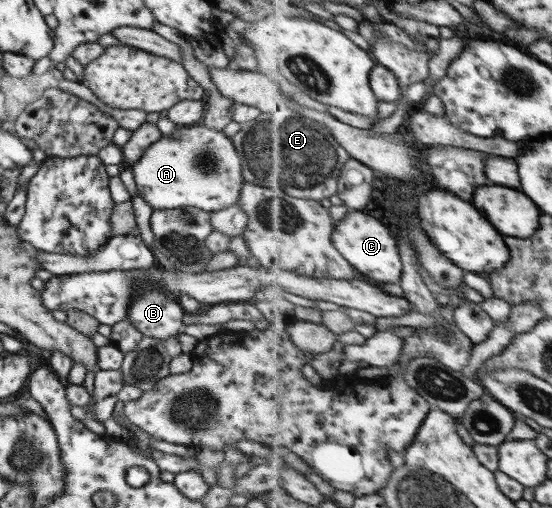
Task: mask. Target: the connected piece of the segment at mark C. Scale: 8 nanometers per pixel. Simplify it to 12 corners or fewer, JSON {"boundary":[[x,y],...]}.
{"boundary":[[355,211],[333,240],[363,275],[400,283],[398,240],[382,220]]}

